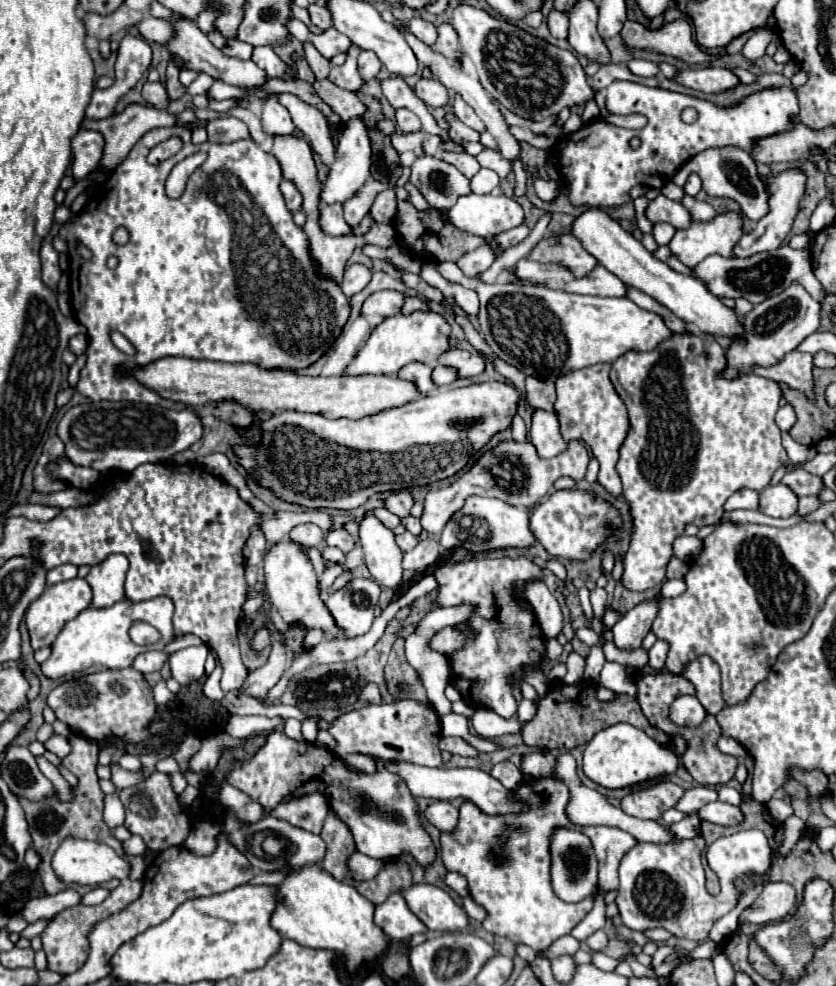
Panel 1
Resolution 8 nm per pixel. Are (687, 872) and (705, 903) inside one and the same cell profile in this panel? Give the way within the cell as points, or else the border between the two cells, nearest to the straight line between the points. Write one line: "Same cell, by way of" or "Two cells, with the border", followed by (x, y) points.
Same cell, by way of (697, 888)

